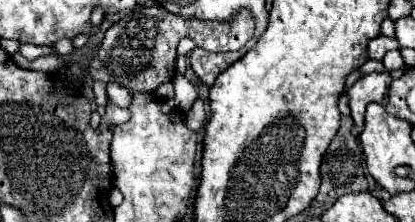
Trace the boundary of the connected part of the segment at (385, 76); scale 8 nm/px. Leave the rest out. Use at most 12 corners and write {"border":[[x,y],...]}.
{"border":[[370,72],[346,92],[354,124],[366,104],[384,104],[390,72]]}

